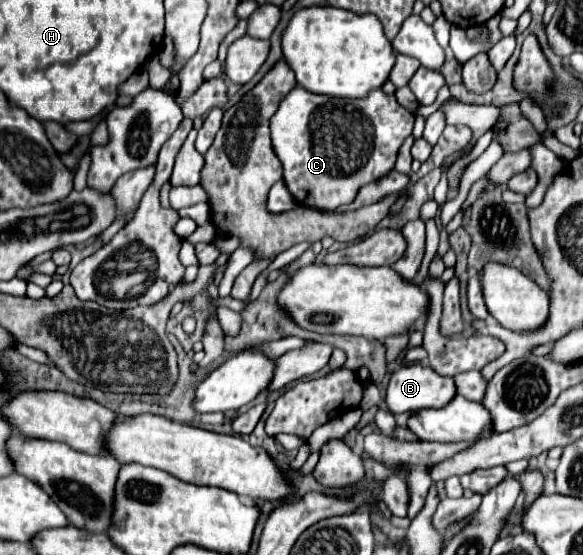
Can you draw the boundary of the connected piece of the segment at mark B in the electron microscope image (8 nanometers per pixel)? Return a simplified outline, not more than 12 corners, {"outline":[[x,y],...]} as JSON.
{"outline":[[422,364],[400,366],[388,382],[392,414],[442,408],[452,378]]}

